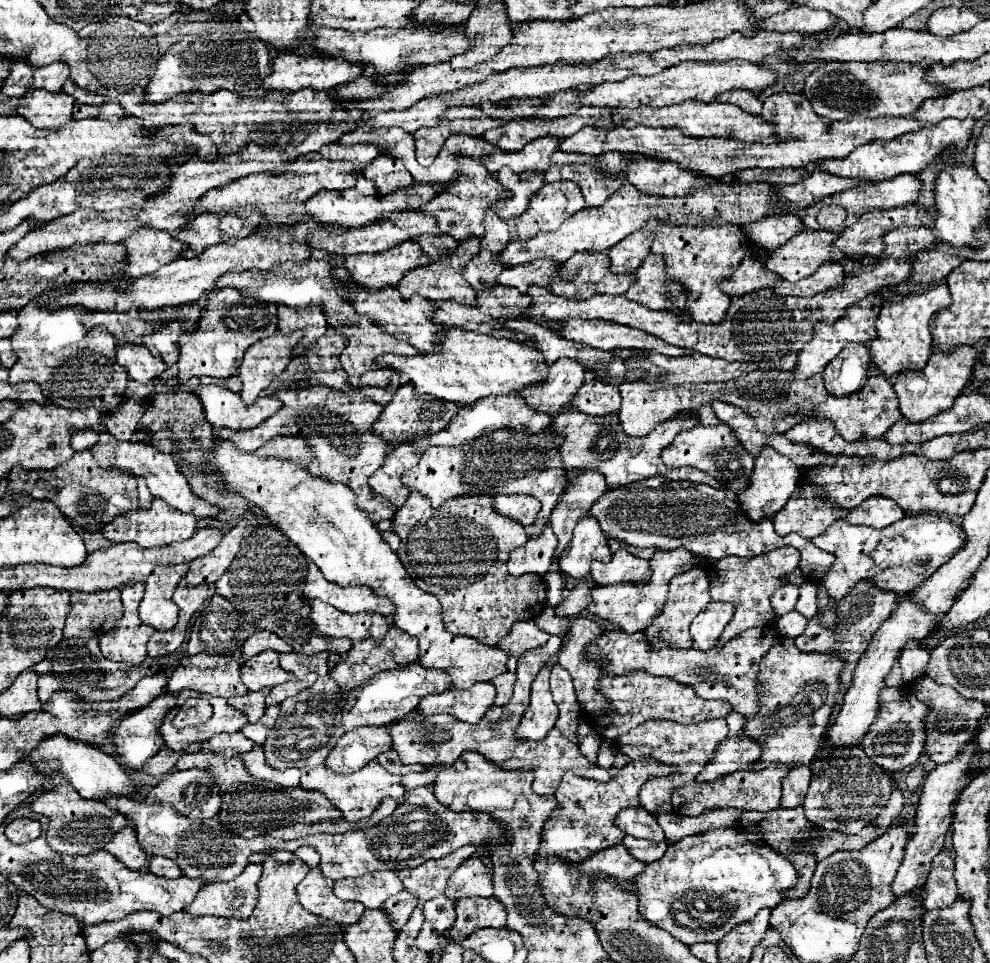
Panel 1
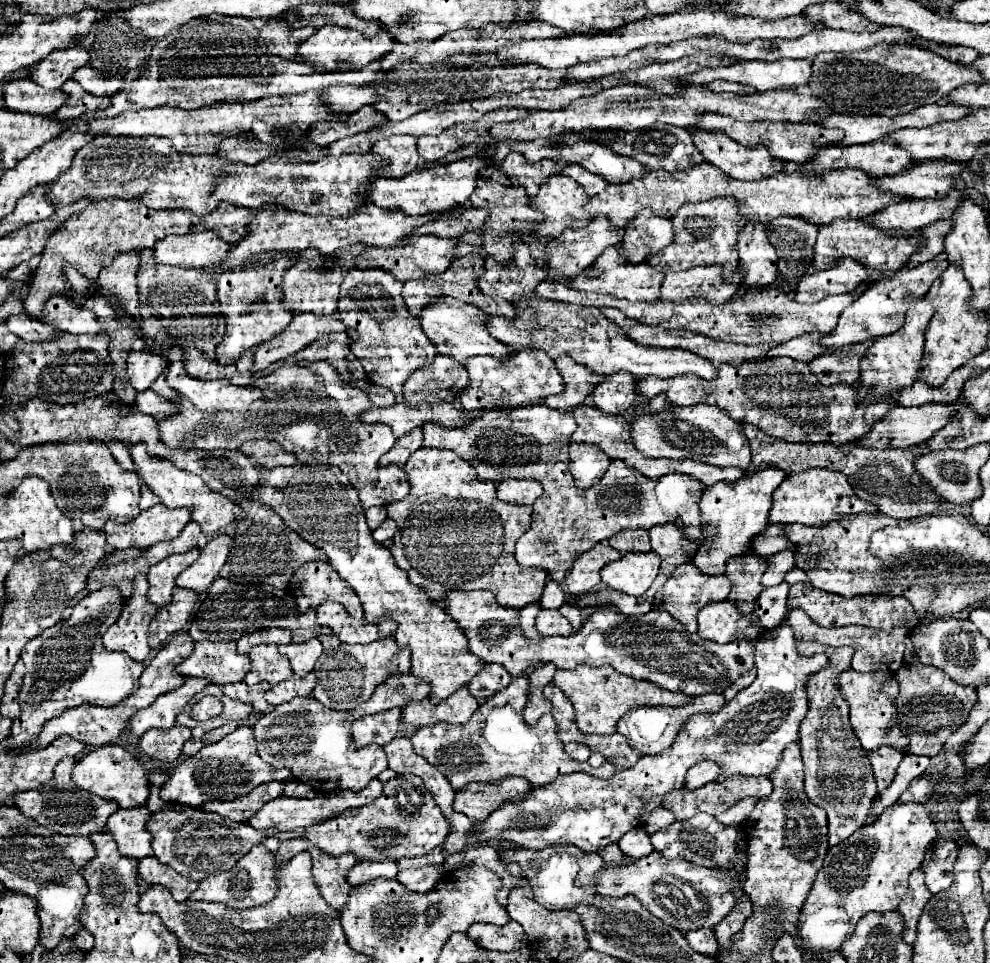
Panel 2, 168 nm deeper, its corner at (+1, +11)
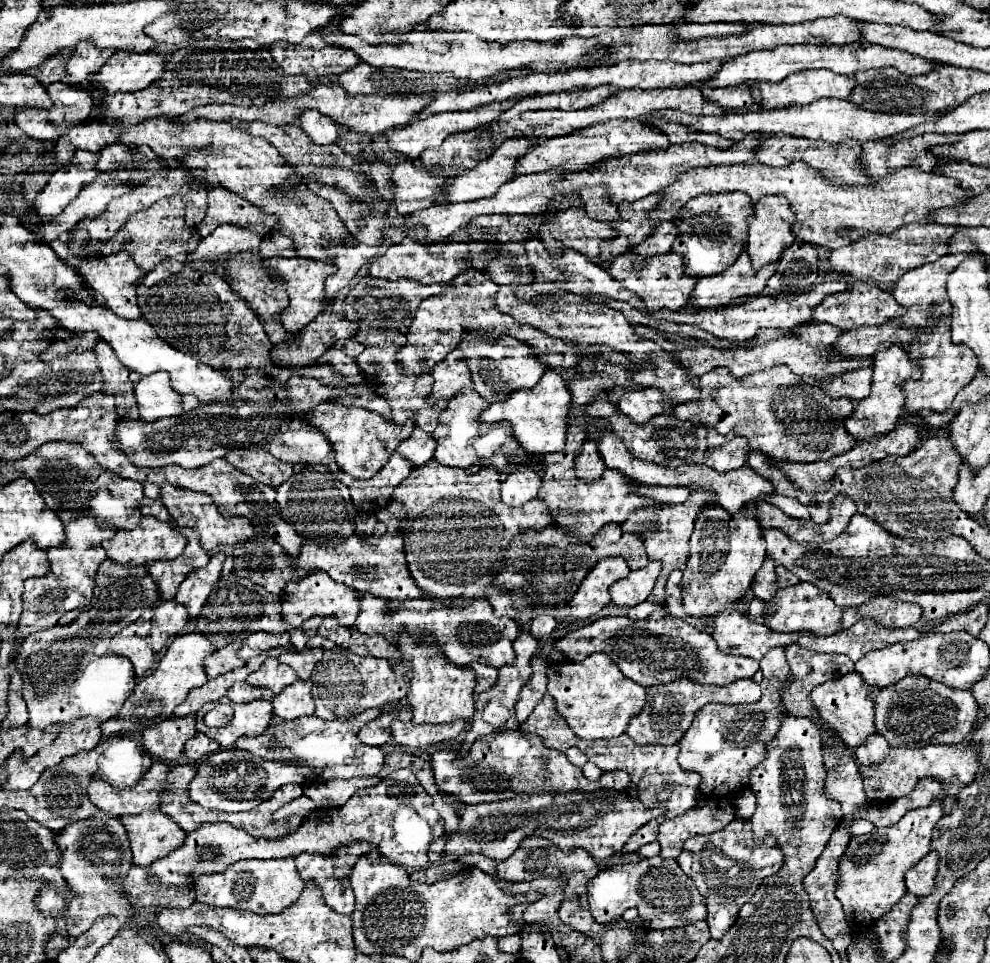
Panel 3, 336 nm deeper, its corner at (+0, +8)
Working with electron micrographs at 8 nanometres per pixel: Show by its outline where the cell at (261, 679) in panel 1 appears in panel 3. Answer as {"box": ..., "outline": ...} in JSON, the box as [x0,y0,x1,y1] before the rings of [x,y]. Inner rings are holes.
{"box":[247,657,297,695],"outline":[[[269,657],[255,673],[251,673],[247,677],[249,685],[271,689],[275,695],[279,695],[287,685],[291,685],[295,681],[297,681],[297,673],[293,673],[293,669],[289,669],[287,665],[279,663],[273,657]]]}

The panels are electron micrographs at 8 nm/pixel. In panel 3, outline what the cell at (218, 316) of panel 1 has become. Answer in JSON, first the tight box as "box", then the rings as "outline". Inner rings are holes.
{"box":[263,257,337,333],"outline":[[[293,257],[293,259],[265,259],[263,261],[267,267],[275,269],[275,273],[281,273],[281,279],[287,287],[289,293],[289,306],[281,313],[283,325],[291,333],[299,333],[305,329],[319,313],[325,311],[325,303],[331,303],[331,297],[325,293],[325,279],[337,271],[335,265],[315,261],[315,259],[303,259],[303,257]]]}

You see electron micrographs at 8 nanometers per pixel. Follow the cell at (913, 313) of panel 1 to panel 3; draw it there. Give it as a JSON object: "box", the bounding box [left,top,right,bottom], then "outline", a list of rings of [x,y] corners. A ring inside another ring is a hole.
{"box":[843,345,921,441],"outline":[[[893,345],[887,351],[879,351],[873,359],[875,359],[875,363],[873,363],[875,373],[873,373],[871,393],[869,393],[869,397],[861,399],[857,403],[853,415],[843,421],[847,433],[853,435],[857,441],[869,441],[871,437],[885,435],[885,433],[889,433],[889,429],[897,427],[899,417],[903,413],[903,403],[905,403],[903,383],[909,379],[917,379],[921,373],[917,367],[917,361],[911,361],[907,351],[899,345]]]}

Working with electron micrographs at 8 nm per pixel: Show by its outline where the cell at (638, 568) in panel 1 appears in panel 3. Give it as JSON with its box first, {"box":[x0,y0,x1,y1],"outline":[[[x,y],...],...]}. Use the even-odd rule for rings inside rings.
{"box":[611,561,661,607],"outline":[[[651,561],[647,567],[631,571],[627,579],[621,579],[613,585],[611,589],[613,603],[625,605],[625,607],[643,603],[651,595],[651,589],[659,573],[661,573],[661,561]]]}

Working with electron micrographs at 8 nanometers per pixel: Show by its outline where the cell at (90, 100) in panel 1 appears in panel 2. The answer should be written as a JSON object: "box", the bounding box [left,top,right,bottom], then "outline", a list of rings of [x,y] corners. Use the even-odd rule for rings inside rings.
{"box":[72,66,122,96],"outline":[[[84,66],[74,72],[72,76],[86,92],[96,94],[96,96],[112,96],[122,88],[120,80],[114,80],[110,76],[104,76],[104,72],[98,72],[90,66]]]}

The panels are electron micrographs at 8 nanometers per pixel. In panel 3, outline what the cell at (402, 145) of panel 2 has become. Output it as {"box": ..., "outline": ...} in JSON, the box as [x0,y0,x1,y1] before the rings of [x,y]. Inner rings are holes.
{"box":[389,97,521,161],"outline":[[[511,97],[507,101],[501,101],[501,103],[489,103],[489,105],[481,105],[477,109],[471,109],[471,111],[453,111],[453,113],[437,113],[437,115],[431,115],[431,117],[425,117],[425,119],[415,119],[413,123],[401,127],[401,129],[395,129],[391,135],[389,135],[389,145],[393,151],[399,151],[403,155],[407,155],[411,161],[417,161],[421,151],[423,149],[429,149],[429,147],[441,147],[441,143],[447,139],[447,135],[453,135],[453,133],[465,133],[465,131],[473,131],[477,127],[483,127],[491,121],[495,121],[503,111],[511,109],[521,97]]]}

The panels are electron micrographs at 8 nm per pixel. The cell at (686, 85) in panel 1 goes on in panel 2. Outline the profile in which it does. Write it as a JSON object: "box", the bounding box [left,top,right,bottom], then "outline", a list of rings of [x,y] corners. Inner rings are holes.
{"box":[684,58,810,92],"outline":[[[780,58],[774,62],[764,62],[764,60],[740,60],[732,62],[732,66],[718,66],[718,68],[704,68],[696,70],[696,74],[688,74],[684,82],[692,84],[710,84],[712,80],[730,80],[730,82],[740,82],[740,84],[750,84],[758,92],[766,90],[776,90],[776,88],[798,88],[802,84],[808,84],[810,78],[810,62],[808,60],[790,60],[790,58]]]}

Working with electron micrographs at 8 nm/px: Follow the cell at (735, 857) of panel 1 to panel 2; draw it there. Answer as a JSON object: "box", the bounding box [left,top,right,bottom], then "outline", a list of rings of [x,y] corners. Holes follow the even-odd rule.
{"box":[594,852,738,932],"outline":[[[652,852],[644,858],[634,860],[624,866],[606,866],[594,878],[596,892],[602,896],[636,896],[642,906],[660,918],[664,924],[688,932],[696,928],[714,928],[720,924],[724,914],[736,906],[738,898],[732,892],[736,870],[710,870],[704,866],[692,866],[686,858],[668,860],[660,852]]]}

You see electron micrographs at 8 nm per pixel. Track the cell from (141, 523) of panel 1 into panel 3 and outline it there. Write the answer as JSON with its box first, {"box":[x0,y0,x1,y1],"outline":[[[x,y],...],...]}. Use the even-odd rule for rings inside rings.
{"box":[103,517,187,567],"outline":[[[141,517],[141,523],[131,531],[117,531],[115,537],[103,541],[103,547],[107,551],[107,557],[115,563],[121,563],[125,567],[139,567],[149,565],[153,561],[169,561],[183,553],[187,545],[187,539],[177,531],[171,529],[169,523],[157,521],[155,517]]]}

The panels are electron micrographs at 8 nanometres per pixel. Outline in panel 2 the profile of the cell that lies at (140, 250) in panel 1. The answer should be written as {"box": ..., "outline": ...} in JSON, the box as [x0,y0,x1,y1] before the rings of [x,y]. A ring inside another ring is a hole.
{"box":[154,232,228,268],"outline":[[[190,232],[190,234],[172,234],[154,244],[154,260],[158,264],[182,266],[182,268],[206,268],[218,264],[228,244],[222,242],[216,232]]]}

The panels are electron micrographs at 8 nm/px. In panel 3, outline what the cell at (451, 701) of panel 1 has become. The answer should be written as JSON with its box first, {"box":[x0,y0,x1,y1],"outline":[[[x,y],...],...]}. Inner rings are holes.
{"box":[391,721,467,751],"outline":[[[393,721],[391,735],[393,741],[401,747],[417,749],[417,751],[429,751],[435,745],[451,743],[459,733],[463,733],[467,727],[465,721],[453,721],[445,725],[413,725],[403,721]]]}

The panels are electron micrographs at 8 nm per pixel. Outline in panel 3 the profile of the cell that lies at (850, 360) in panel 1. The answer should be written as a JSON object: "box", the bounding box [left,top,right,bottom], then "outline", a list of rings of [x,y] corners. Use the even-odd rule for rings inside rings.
{"box":[819,369,871,399],"outline":[[[859,369],[859,371],[851,371],[845,373],[843,377],[829,377],[823,383],[819,383],[819,387],[831,397],[831,399],[865,399],[869,395],[869,387],[871,387],[871,369]]]}

